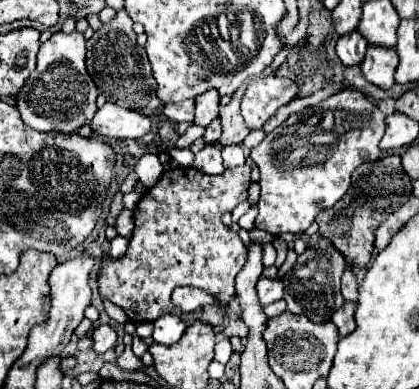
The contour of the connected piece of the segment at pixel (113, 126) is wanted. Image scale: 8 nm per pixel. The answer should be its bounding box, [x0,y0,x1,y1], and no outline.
[91,103,151,139]

